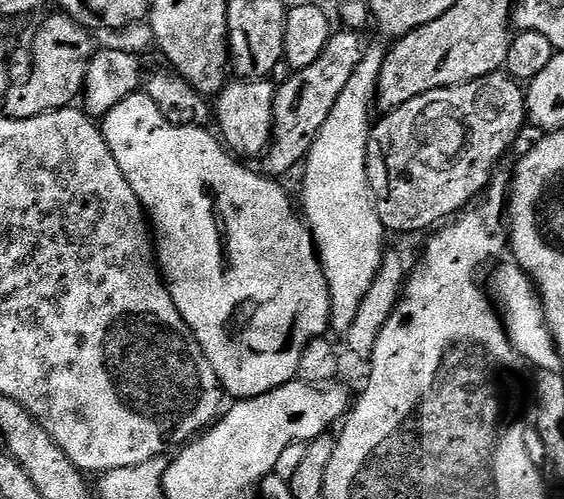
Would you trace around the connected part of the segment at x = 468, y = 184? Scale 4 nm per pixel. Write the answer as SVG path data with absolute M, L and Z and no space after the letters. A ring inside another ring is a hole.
M502 71L416 95L379 121L377 118L370 131L366 162L383 227L391 234L418 233L461 214L485 193L498 160L525 125L528 114L523 86Z

